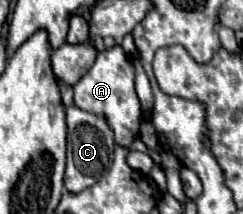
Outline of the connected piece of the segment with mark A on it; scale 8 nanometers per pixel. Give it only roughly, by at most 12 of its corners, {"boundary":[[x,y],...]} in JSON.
{"boundary":[[121,45],[75,85],[79,109],[105,115],[115,143],[139,133],[135,71]]}

